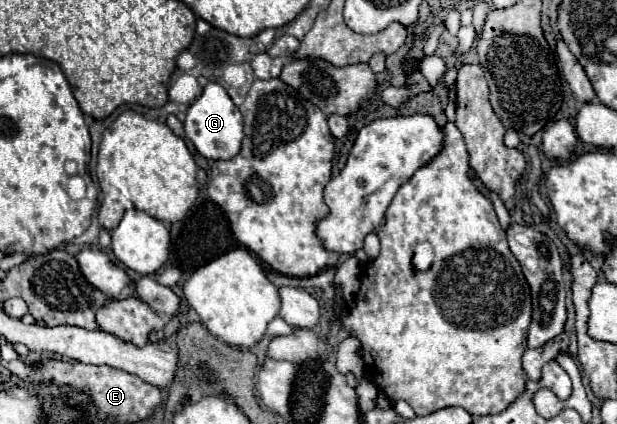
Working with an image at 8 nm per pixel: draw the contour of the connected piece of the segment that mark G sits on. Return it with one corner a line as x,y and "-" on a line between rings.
207,83
201,95
189,105
187,117
183,121
187,139
205,159
231,159
241,149
243,139
243,117
227,91
219,83

